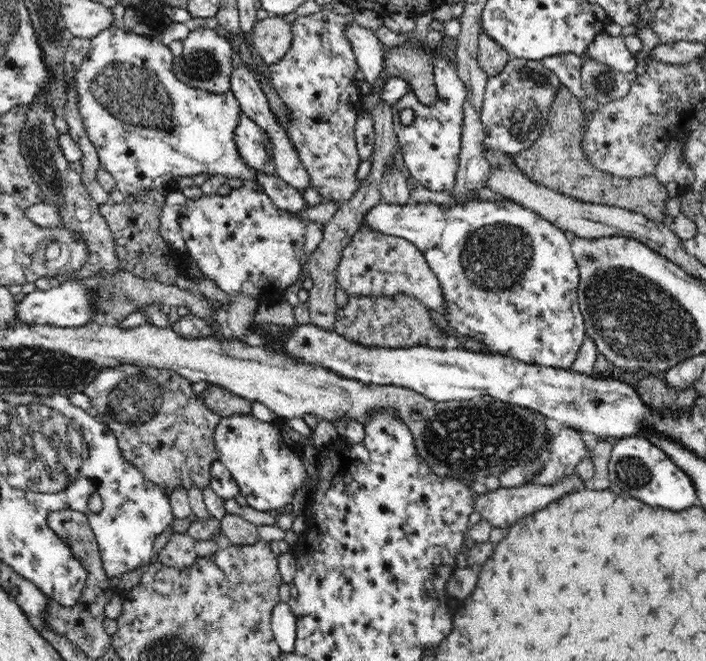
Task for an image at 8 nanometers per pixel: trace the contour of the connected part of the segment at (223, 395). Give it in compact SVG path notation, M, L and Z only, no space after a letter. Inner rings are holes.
M207 383L207 388L201 392L200 399L220 417L251 414L252 402L244 397L233 395L226 388L212 383Z

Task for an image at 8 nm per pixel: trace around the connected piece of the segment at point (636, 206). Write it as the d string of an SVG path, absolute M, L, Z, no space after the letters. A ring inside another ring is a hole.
M564 85L557 91L554 103L548 112L548 121L539 138L530 148L523 150L521 155L525 160L513 160L519 171L532 182L541 184L558 193L570 196L582 203L613 206L630 212L642 213L653 221L662 221L667 198L666 187L658 183L656 176L610 176L605 172L595 170L589 163L581 140L586 130L586 119L583 107L578 98Z

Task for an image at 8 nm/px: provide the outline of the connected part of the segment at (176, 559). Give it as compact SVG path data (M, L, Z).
M173 533L159 553L159 562L179 570L188 569L197 558L196 540L187 533Z

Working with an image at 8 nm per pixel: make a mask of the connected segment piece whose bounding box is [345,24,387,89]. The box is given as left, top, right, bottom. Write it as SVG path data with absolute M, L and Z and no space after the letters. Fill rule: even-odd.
M352 24L345 28L346 38L351 42L359 69L364 71L366 82L374 89L379 73L384 70L387 47L372 30Z

